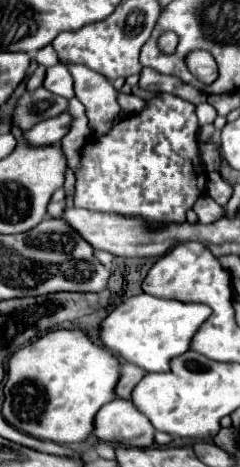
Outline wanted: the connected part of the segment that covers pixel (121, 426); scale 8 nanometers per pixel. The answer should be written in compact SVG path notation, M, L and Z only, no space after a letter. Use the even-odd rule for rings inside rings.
M115 398L105 404L95 416L97 440L107 444L129 444L135 448L147 448L153 444L155 428L133 406L131 400Z

